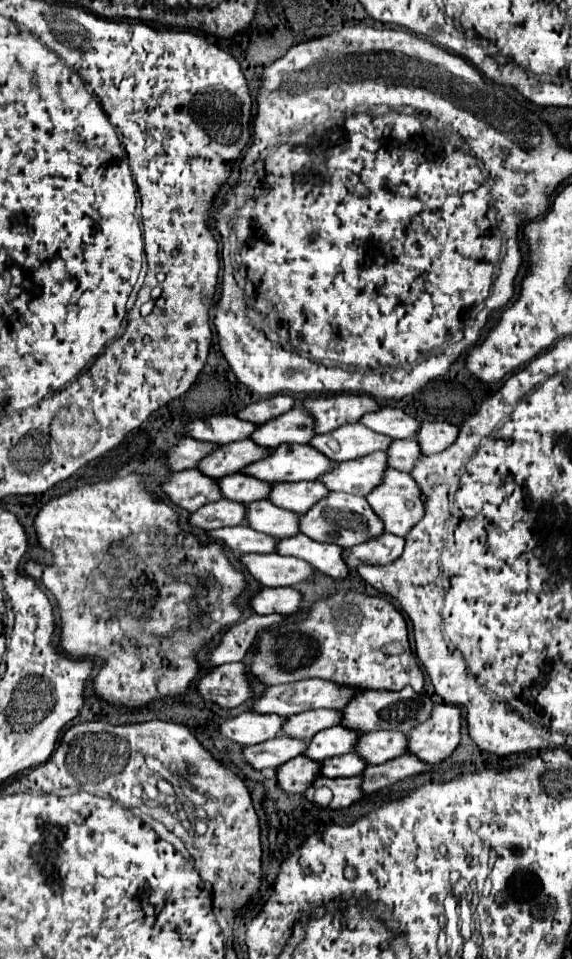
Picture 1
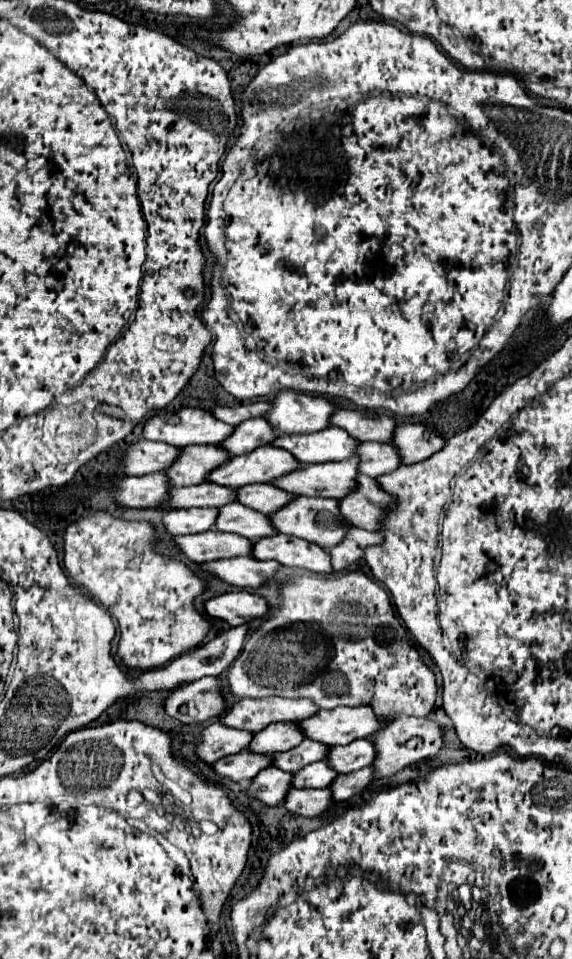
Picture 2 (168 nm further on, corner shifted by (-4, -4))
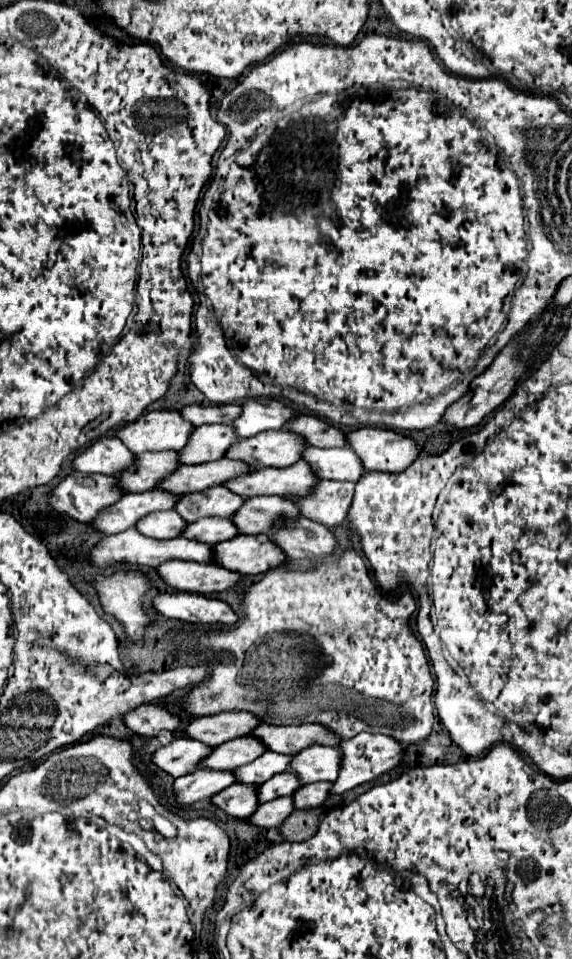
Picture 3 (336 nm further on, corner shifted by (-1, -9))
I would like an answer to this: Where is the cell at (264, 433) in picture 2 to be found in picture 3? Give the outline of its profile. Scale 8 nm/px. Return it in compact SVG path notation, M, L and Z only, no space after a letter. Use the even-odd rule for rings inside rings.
M203 424L191 430L191 436L183 450L179 450L179 464L203 464L223 458L227 444L239 440L231 426Z

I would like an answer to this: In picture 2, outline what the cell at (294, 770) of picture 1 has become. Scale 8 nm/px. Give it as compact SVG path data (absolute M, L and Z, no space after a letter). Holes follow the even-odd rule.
M272 767L256 775L252 791L266 805L282 805L286 801L288 791L292 789L292 779L294 779L292 773Z

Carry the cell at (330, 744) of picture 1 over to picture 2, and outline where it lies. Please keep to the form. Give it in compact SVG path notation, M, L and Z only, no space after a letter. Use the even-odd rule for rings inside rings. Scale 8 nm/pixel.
M304 739L298 747L274 755L274 767L282 769L282 771L298 773L302 767L306 767L310 763L324 761L328 753L330 753L330 745L318 743L314 739Z

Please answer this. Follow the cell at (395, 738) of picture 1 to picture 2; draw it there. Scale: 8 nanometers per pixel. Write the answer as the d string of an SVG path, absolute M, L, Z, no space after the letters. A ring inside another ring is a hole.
M356 739L350 745L334 745L330 747L330 757L328 763L338 771L338 773L350 773L358 771L362 767L368 767L374 763L374 743L372 739Z

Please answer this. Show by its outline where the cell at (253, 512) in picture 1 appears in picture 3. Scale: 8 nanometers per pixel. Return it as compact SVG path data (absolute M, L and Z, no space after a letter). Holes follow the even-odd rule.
M207 518L207 520L197 520L193 524L187 524L183 530L183 538L187 540L197 540L205 544L217 544L219 540L227 540L235 536L237 528L231 524L231 520L219 520L219 518Z

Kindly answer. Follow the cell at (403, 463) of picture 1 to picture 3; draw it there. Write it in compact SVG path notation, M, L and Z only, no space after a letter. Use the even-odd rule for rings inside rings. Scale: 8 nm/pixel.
M305 448L301 460L307 460L319 480L355 482L365 472L349 448Z

